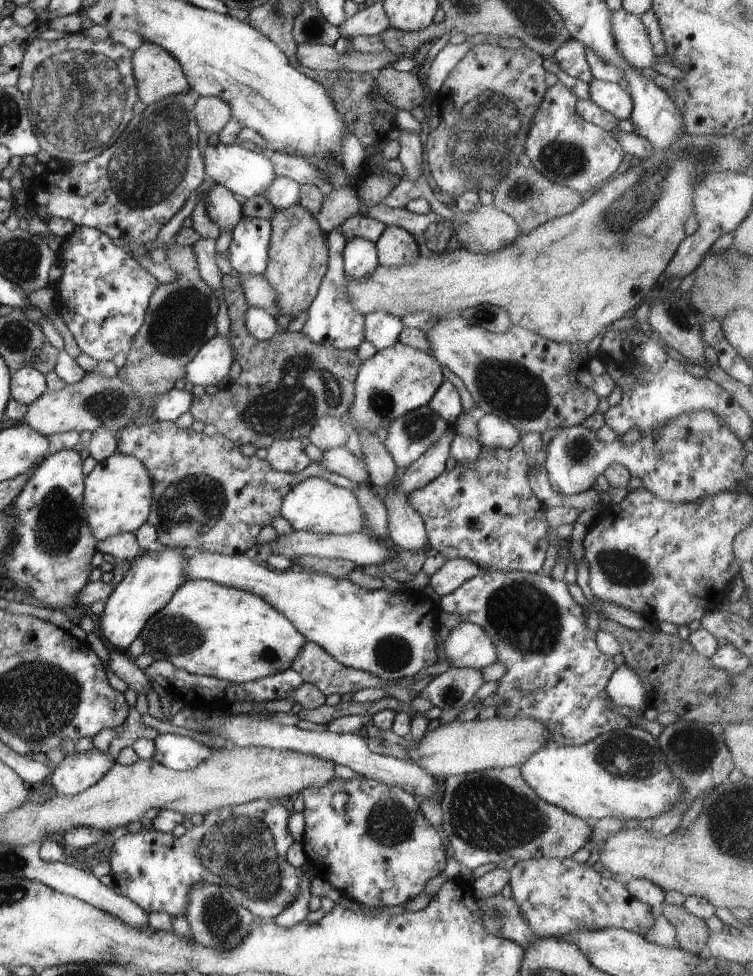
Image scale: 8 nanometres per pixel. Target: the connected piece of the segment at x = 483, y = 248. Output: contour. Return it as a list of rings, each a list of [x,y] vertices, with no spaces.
[[[485,203],[474,212],[456,212],[450,221],[460,248],[473,253],[500,250],[520,235],[517,222],[509,214]]]

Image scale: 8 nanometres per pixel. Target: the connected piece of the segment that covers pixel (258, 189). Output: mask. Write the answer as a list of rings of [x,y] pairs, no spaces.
[[[207,143],[201,152],[206,176],[210,176],[216,185],[222,185],[233,192],[241,201],[253,196],[262,195],[264,190],[271,187],[274,177],[277,177],[274,165],[264,154],[247,149],[244,145]]]

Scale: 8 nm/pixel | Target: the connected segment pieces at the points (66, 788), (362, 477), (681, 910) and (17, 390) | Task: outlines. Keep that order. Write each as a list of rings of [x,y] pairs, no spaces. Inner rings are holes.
[[[96,748],[85,752],[75,752],[66,755],[64,760],[52,771],[50,784],[54,786],[54,790],[60,795],[74,796],[102,780],[102,777],[112,768],[114,763],[115,761],[109,754]]]
[[[346,446],[323,451],[321,462],[330,472],[346,477],[355,483],[368,483],[365,462],[350,452]]]
[[[665,902],[661,914],[674,925],[681,949],[697,954],[706,948],[711,931],[705,920],[689,913],[684,905],[671,905]]]
[[[30,367],[11,373],[10,384],[11,398],[23,405],[32,404],[48,390],[44,375]]]

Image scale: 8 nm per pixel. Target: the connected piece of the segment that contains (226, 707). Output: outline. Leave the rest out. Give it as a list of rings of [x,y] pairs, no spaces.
[[[168,659],[155,660],[147,669],[143,669],[146,675],[155,676],[160,674],[168,680],[173,697],[182,701],[185,705],[204,713],[217,714],[219,712],[243,712],[248,708],[263,706],[272,700],[282,700],[289,698],[293,692],[303,685],[303,678],[292,668],[284,672],[276,673],[271,677],[247,683],[233,683],[211,677],[208,675],[197,675],[189,673],[187,670],[176,668]]]

